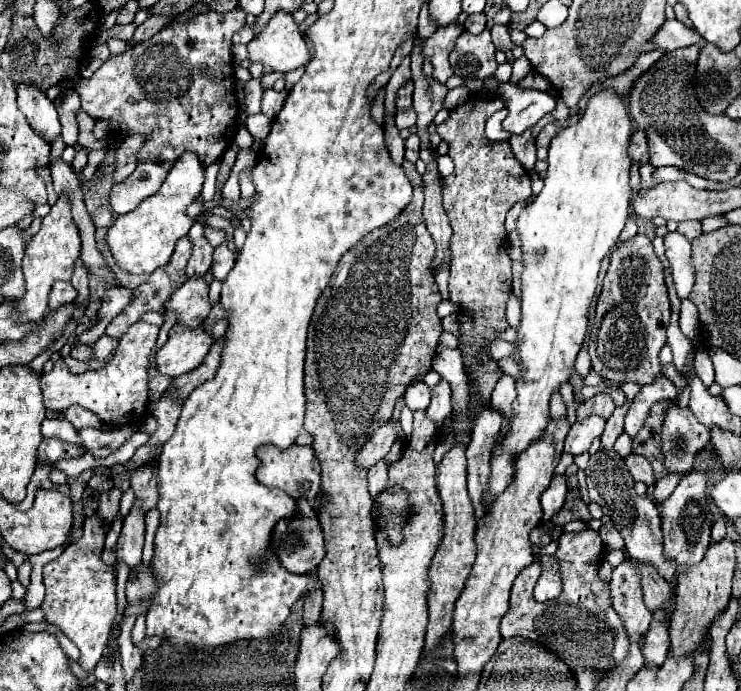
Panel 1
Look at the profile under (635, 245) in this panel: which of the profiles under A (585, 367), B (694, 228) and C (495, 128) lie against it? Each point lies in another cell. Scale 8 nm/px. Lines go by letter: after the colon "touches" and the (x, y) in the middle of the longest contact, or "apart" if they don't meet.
A: touches (590, 359)
B: apart
C: apart

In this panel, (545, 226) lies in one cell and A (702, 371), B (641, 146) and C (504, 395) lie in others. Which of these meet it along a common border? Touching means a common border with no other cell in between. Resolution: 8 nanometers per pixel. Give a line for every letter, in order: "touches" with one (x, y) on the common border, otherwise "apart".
A: apart
B: touches (629, 145)
C: touches (514, 400)

